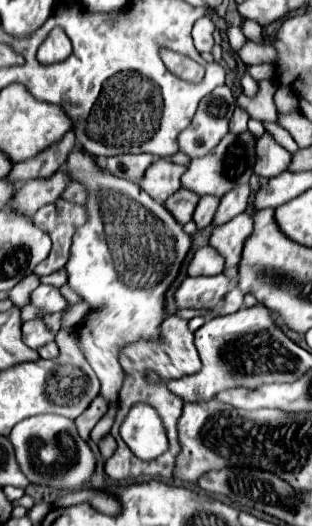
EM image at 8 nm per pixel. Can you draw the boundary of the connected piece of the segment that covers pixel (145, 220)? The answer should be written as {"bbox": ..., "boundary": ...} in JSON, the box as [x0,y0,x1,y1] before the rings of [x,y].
{"bbox":[62,146,192,402],"boundary":[[[76,146],[68,154],[68,160],[62,168],[70,176],[70,180],[80,182],[88,192],[88,198],[84,204],[88,218],[86,218],[86,224],[76,230],[72,238],[70,258],[66,262],[68,286],[74,292],[78,292],[92,308],[92,312],[78,324],[78,344],[84,350],[92,370],[100,378],[100,384],[102,384],[100,394],[108,402],[114,402],[118,400],[118,392],[122,386],[122,368],[118,364],[118,352],[122,346],[134,340],[158,338],[160,324],[166,318],[164,292],[174,282],[192,240],[188,234],[184,234],[182,226],[174,222],[174,216],[162,204],[152,200],[138,184],[112,176],[82,148]]]}

